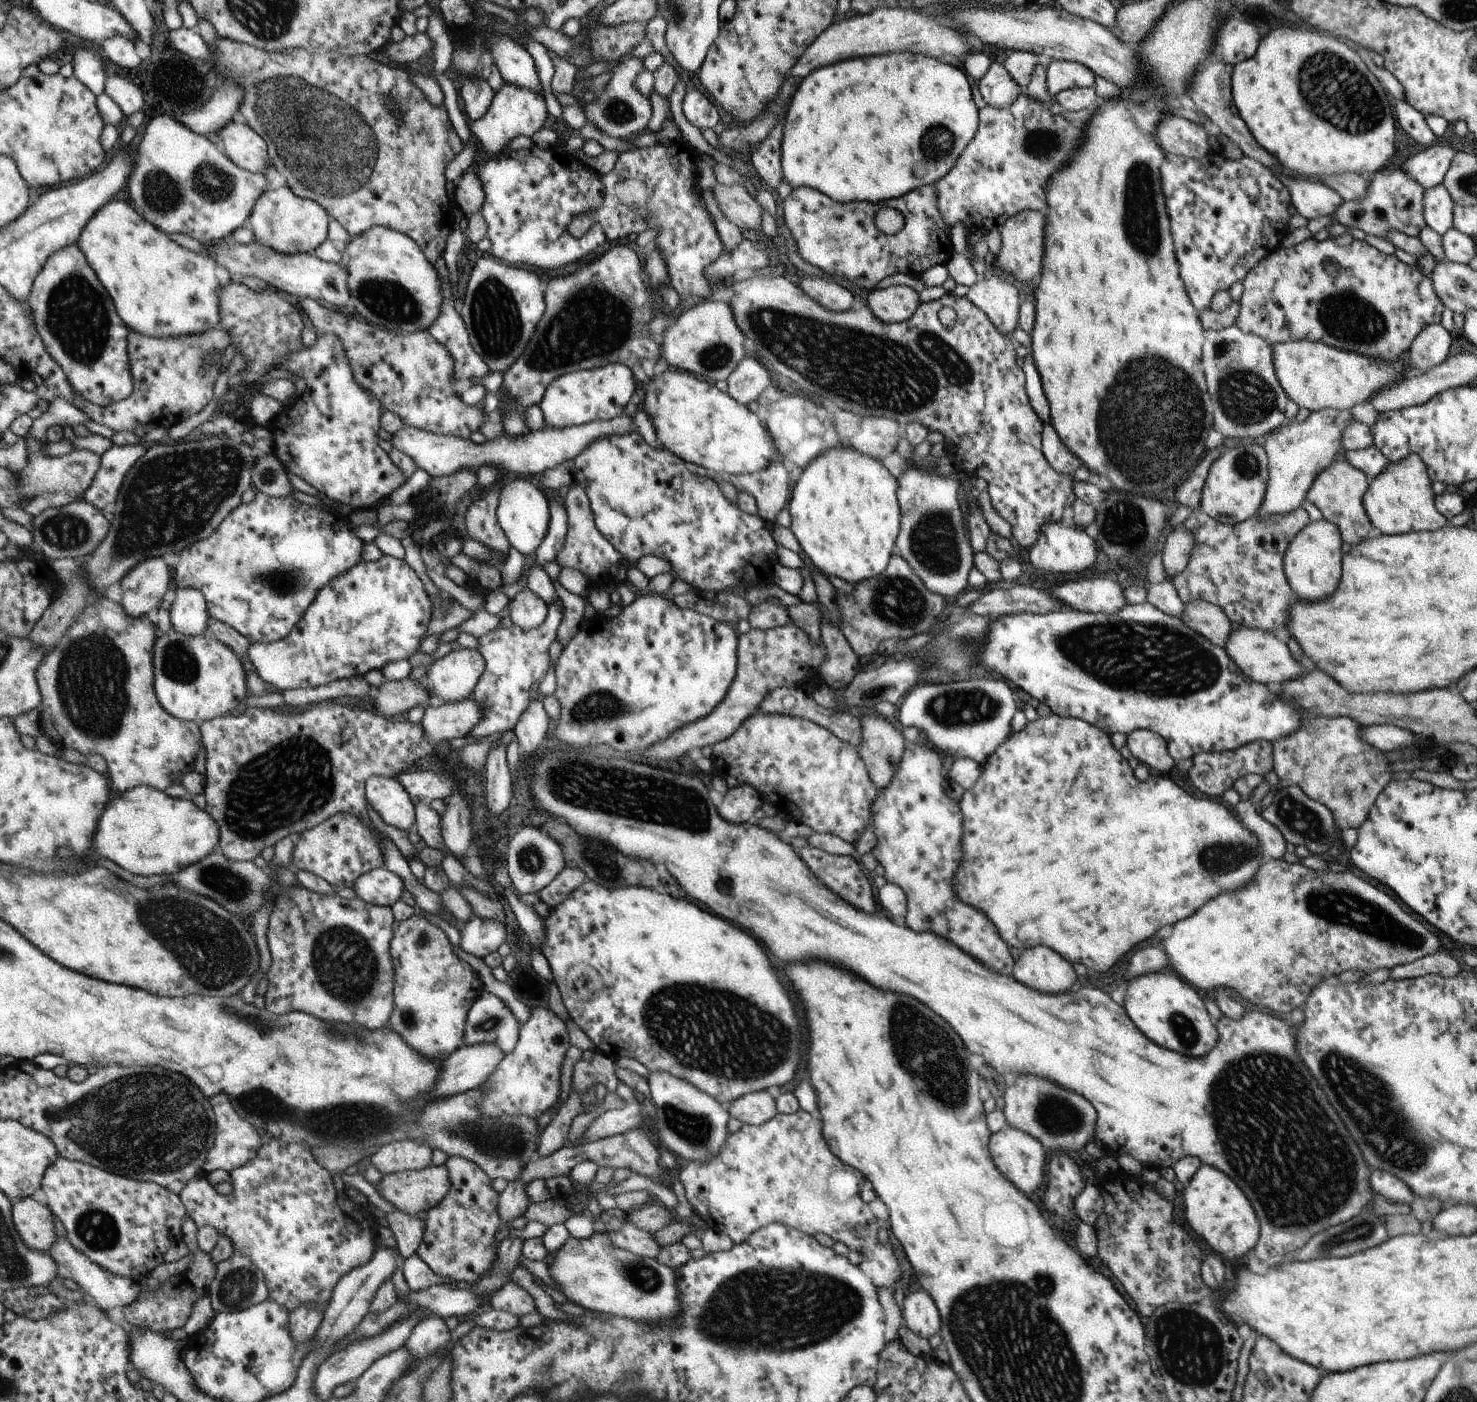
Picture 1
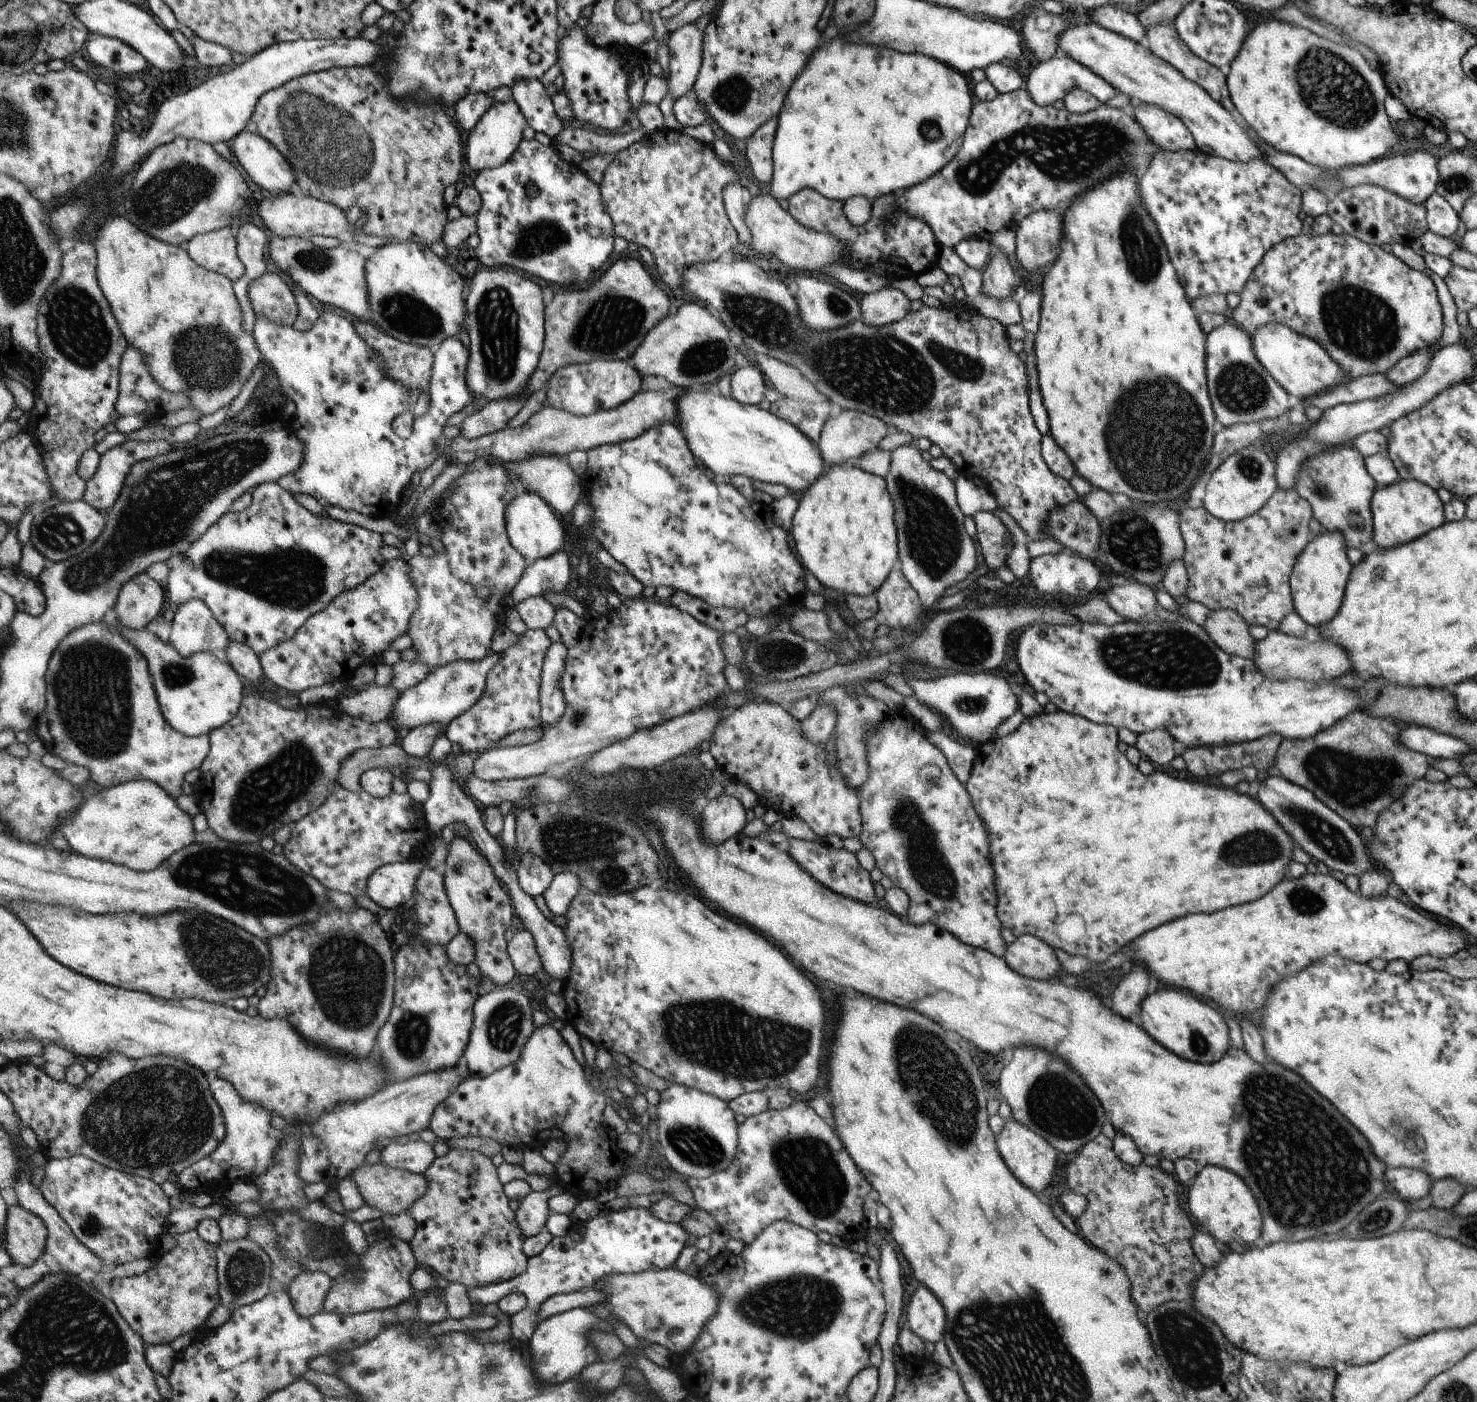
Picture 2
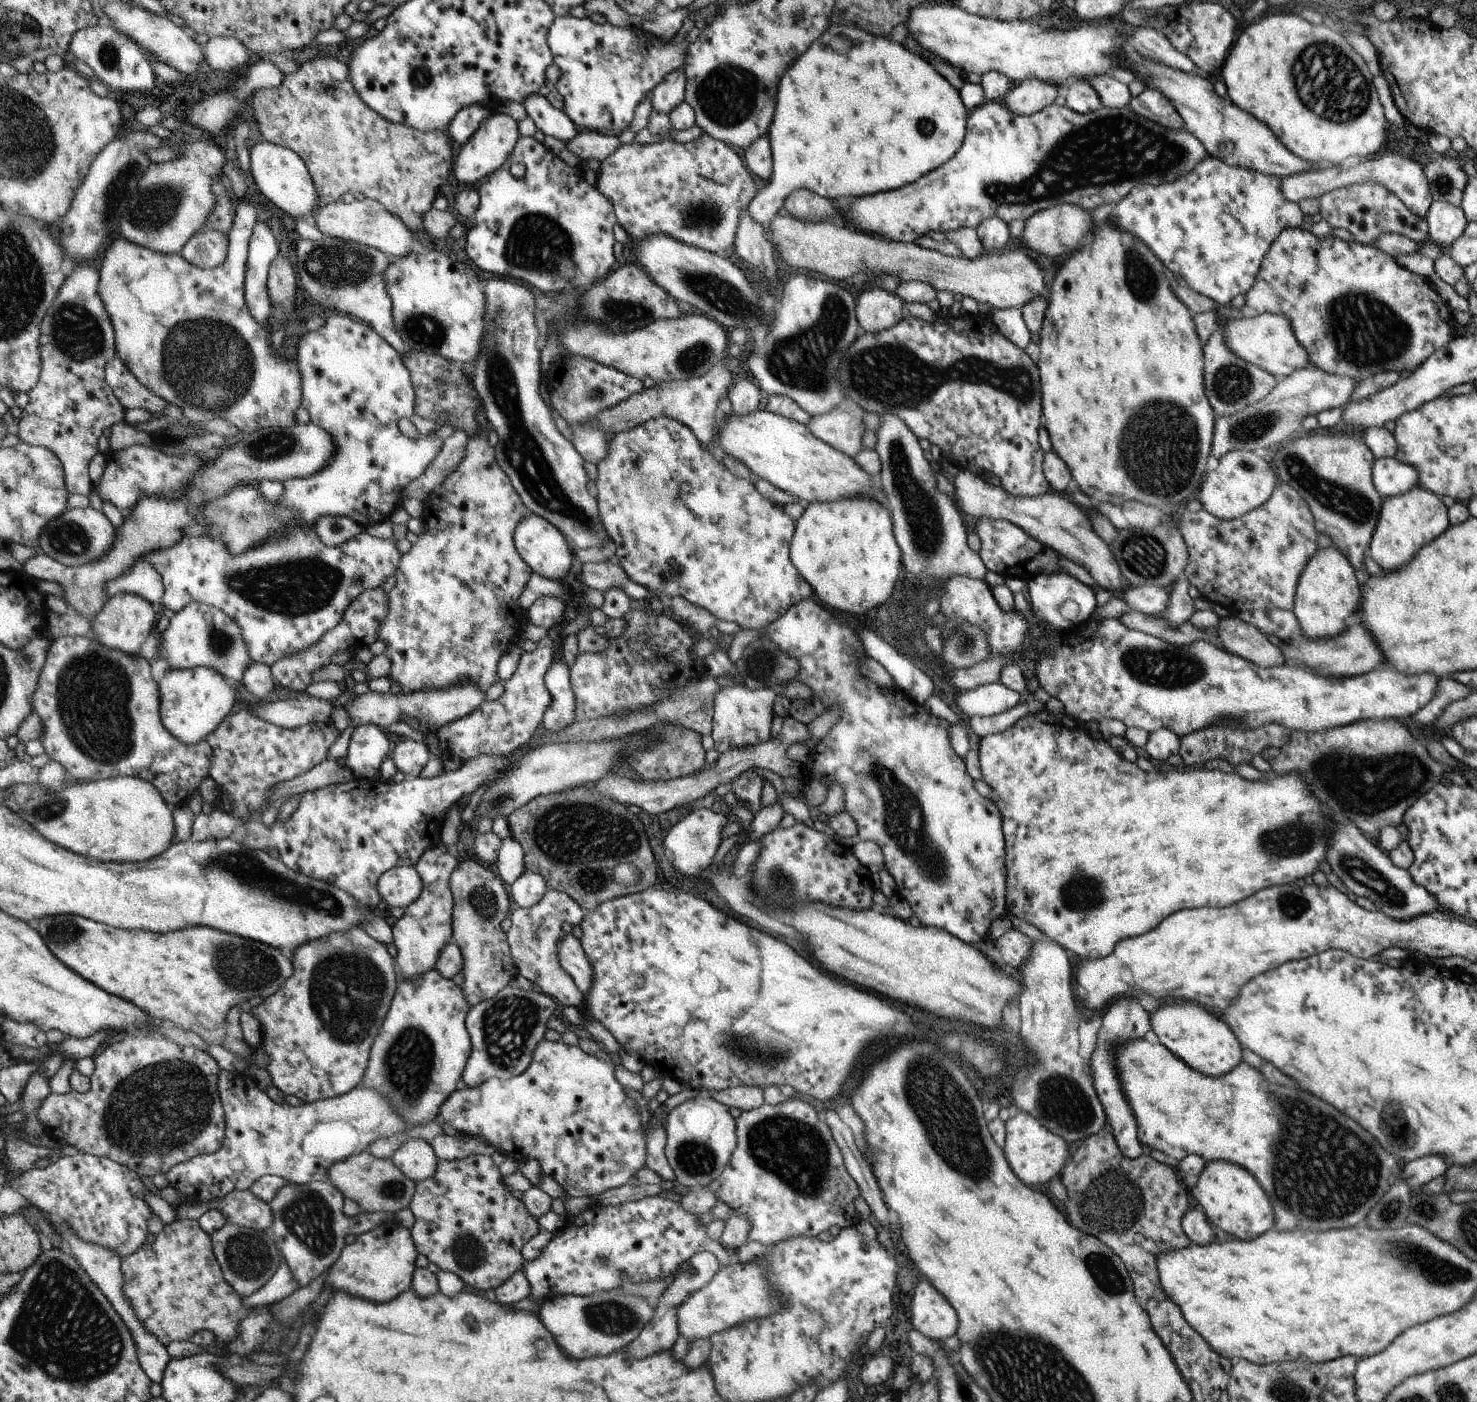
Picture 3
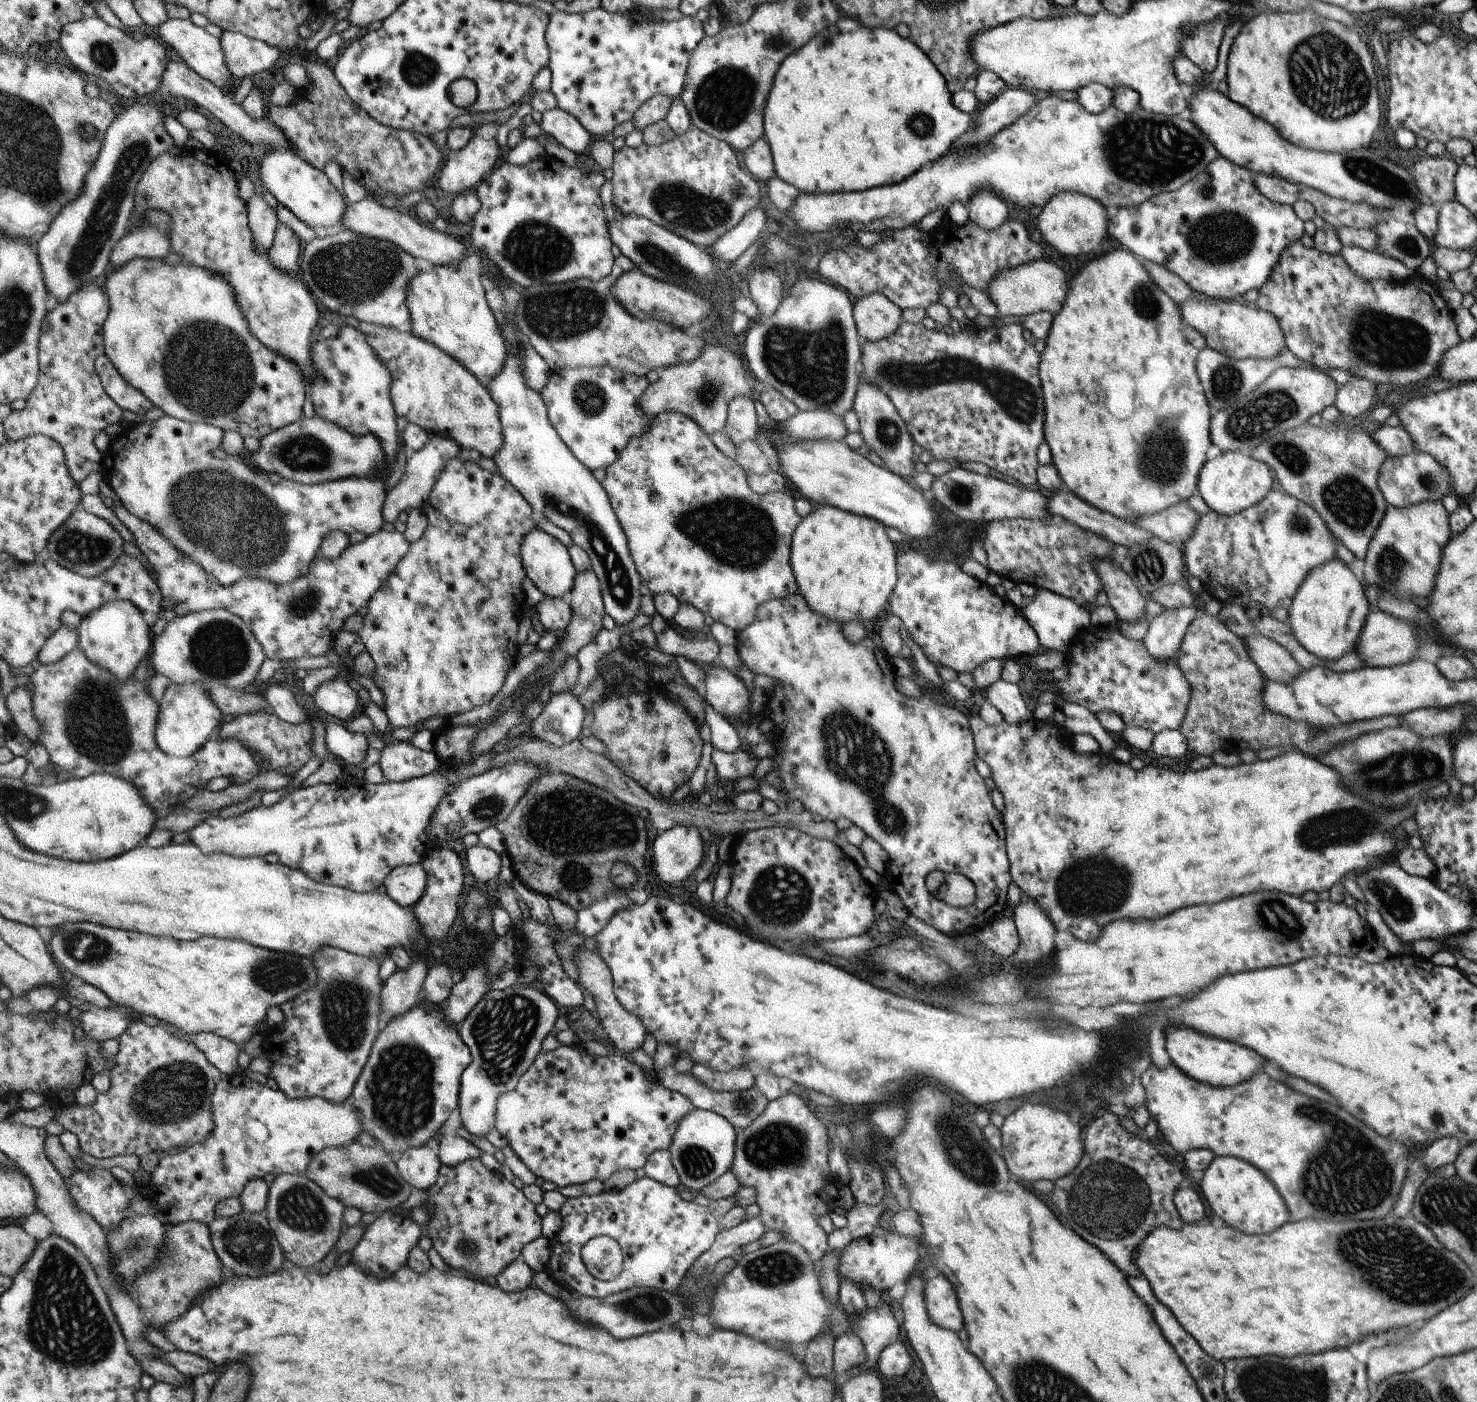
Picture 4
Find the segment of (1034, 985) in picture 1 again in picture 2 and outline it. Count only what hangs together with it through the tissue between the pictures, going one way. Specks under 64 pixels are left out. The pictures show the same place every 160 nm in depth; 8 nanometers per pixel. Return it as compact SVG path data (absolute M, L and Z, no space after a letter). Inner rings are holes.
M1034 935L1019 936L1015 942L1008 945L1004 960L1008 962L1008 966L1012 970L1016 970L1018 974L1028 976L1028 978L1040 978L1040 980L1052 981L1057 976L1059 978L1063 977L1061 962L1054 949Z

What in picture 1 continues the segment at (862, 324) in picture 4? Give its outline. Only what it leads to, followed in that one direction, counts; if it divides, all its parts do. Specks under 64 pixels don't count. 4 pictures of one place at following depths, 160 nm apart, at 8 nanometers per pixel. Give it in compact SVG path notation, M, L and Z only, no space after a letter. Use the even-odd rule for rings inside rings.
M892 285L885 289L869 290L866 298L873 313L887 323L899 323L912 318L917 310L918 292L906 285Z

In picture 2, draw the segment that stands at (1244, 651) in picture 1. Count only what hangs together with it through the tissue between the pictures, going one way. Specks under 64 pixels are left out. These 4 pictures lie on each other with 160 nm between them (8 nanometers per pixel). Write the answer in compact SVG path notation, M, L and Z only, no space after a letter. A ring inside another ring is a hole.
M1280 630L1268 631L1265 638L1255 642L1253 661L1266 678L1277 681L1300 679L1315 683L1332 682L1334 679L1350 673L1348 672L1350 660L1341 646L1322 638L1318 638L1315 642L1309 642L1305 638L1290 636Z

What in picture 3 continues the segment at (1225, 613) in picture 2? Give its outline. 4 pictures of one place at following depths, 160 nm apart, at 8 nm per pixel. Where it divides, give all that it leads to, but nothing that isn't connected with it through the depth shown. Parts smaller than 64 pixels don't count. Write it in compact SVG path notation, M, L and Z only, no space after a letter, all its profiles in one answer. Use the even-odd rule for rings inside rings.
M1235 614L1221 618L1215 630L1221 646L1233 655L1262 668L1280 666L1285 662L1279 646L1272 644L1253 624L1239 619Z

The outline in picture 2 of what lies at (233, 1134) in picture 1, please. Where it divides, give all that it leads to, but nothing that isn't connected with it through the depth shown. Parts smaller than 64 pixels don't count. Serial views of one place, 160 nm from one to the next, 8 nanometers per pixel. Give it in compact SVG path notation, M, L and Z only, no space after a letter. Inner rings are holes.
M216 1080L212 1086L212 1093L224 1113L226 1136L212 1155L205 1156L192 1165L192 1172L201 1184L201 1192L211 1194L222 1190L222 1195L234 1183L252 1182L255 1176L264 1175L273 1166L274 1156L280 1151L285 1133L270 1127L272 1113L266 1112L261 1105L244 1100L230 1081Z

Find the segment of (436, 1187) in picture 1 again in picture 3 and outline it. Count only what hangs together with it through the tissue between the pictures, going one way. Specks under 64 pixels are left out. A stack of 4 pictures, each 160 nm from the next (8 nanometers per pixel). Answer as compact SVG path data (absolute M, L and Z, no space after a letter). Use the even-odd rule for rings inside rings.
M368 1150L351 1156L342 1162L334 1163L329 1168L328 1181L336 1185L346 1198L354 1200L360 1205L362 1211L395 1213L409 1208L409 1204L416 1194L417 1182L407 1177L393 1163L391 1158L379 1159L370 1154Z

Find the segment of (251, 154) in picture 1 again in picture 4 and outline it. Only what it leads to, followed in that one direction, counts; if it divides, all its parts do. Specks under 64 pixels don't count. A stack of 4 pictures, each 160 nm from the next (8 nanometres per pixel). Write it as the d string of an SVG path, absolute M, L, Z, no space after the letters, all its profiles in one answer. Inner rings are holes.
M272 148L264 154L259 163L259 175L265 190L268 190L279 204L283 204L292 214L312 228L320 226L336 226L344 220L346 202L332 186L332 182L324 176L324 171L318 170L308 161L302 160L288 149Z

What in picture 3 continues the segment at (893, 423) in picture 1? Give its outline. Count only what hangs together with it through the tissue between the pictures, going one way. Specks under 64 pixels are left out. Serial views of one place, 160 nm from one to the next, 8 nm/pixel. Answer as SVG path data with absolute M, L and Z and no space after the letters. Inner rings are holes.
M830 411L814 415L807 426L816 438L854 458L862 449L861 437L866 432L864 418L853 416L847 411Z

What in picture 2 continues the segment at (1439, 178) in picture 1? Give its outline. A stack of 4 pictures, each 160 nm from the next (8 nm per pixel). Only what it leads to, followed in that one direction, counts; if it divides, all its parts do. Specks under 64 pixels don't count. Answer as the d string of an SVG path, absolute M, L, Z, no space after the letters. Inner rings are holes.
M1417 151L1413 154L1382 157L1365 165L1354 165L1338 169L1335 175L1344 187L1355 187L1363 184L1381 186L1398 196L1404 197L1415 203L1424 203L1425 200L1436 190L1440 173L1438 163L1440 158L1430 152Z

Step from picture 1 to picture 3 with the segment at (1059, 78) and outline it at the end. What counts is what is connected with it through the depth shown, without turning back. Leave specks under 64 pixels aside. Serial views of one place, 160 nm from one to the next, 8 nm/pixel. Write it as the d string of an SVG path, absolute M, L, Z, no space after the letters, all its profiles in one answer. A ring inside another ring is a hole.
M1106 73L1082 81L1086 81L1098 93L1104 107L1122 109L1132 100L1128 85ZM1026 79L1012 86L1005 96L1003 105L1014 115L1031 115L1054 103L1065 89L1042 79Z

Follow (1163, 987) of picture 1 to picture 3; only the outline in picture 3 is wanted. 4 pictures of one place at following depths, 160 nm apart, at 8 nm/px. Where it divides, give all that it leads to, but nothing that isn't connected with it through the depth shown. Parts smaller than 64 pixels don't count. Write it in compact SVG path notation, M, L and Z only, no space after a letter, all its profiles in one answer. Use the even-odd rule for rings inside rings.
M1182 1001L1163 1003L1157 1010L1152 1011L1149 1019L1151 1029L1158 1034L1158 1040L1166 1044L1166 1048L1174 1056L1182 1058L1188 1066L1200 1070L1202 1074L1220 1076L1242 1062L1241 1044L1229 1024L1202 1005L1198 1006L1198 1003L1186 1004Z

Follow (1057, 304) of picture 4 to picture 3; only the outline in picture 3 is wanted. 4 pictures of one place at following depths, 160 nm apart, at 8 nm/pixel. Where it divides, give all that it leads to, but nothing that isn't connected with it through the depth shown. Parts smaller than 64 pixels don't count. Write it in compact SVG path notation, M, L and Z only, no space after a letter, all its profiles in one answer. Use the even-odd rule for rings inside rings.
M776 214L773 216L772 222L765 226L769 227L773 235L772 244L774 249L779 252L784 264L792 266L792 268L802 268L802 270L810 270L810 272L818 272L818 274L826 274L832 280L846 280L853 278L854 275L892 275L897 276L901 282L904 281L922 281L931 284L935 289L946 290L946 292L960 293L963 296L970 296L976 302L990 306L992 309L1011 309L1023 304L1029 303L1033 298L1044 297L1047 300L1046 286L1044 286L1044 274L1039 266L1026 256L1026 252L994 252L975 259L955 256L951 257L943 255L939 251L931 251L923 249L914 243L903 243L902 241L890 241L888 239L878 239L866 233L856 231L850 227L838 224L834 221L810 222L794 218L792 215Z

